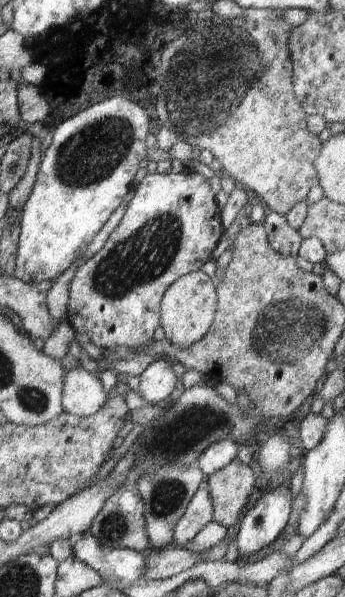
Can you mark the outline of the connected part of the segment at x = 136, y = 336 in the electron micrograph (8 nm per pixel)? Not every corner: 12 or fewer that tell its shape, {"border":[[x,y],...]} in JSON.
{"border":[[146,174],[66,318],[140,348],[225,228],[209,180]]}

